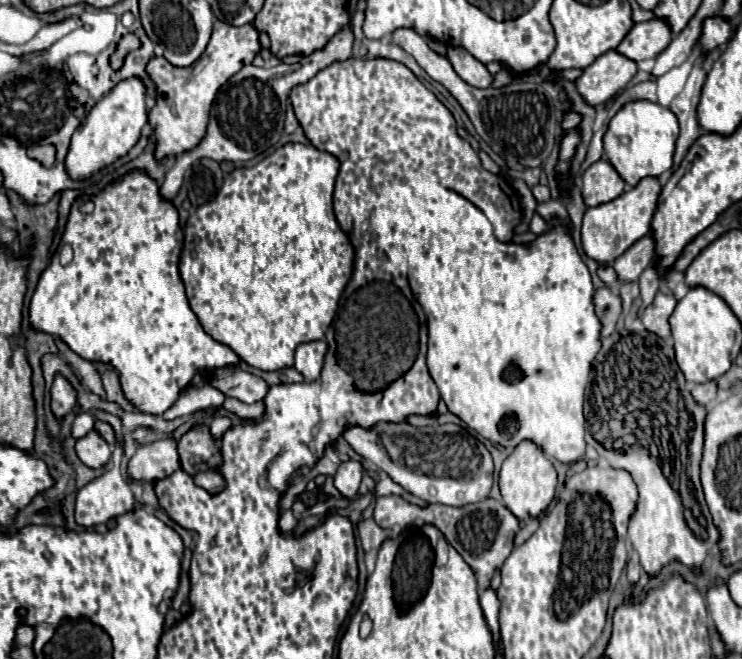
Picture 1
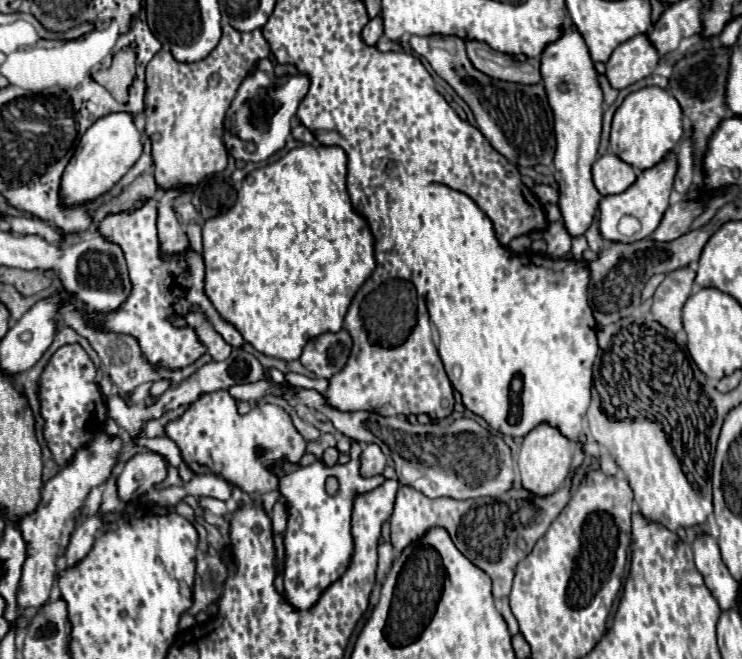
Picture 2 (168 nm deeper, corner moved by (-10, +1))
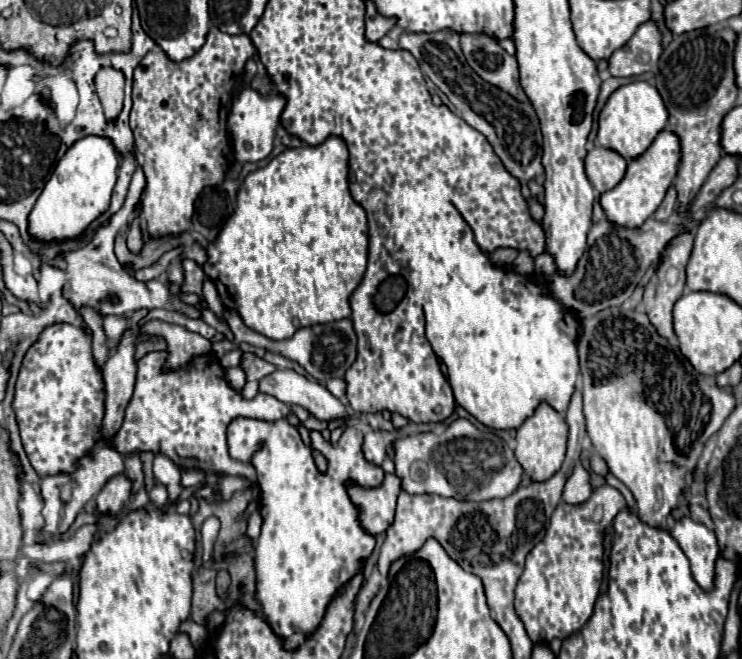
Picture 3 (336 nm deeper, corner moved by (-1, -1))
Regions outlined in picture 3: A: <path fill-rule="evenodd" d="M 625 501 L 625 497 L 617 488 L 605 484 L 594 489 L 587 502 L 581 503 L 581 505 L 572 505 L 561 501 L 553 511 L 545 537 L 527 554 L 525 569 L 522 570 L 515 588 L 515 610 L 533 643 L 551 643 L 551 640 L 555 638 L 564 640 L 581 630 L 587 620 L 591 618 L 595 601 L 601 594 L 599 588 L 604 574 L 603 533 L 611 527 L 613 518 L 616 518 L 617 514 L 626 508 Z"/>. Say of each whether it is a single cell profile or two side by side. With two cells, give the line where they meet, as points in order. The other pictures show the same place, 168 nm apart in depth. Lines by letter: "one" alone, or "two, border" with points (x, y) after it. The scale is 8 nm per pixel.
A: one

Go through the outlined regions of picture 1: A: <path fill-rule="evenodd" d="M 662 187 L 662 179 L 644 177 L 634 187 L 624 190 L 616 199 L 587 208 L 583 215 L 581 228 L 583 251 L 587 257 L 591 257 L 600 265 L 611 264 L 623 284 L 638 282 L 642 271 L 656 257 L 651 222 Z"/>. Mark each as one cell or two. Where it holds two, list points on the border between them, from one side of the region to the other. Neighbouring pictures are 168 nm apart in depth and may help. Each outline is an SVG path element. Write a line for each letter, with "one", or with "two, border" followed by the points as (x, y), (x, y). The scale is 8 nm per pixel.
A: two, border (650, 234), (645, 234), (636, 240), (611, 264)

